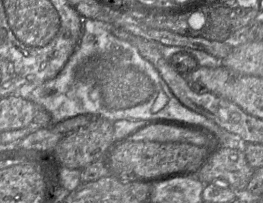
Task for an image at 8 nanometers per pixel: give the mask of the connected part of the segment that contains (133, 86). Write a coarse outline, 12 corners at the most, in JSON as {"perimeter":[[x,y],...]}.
{"perimeter":[[85,19],[59,74],[16,94],[51,115],[200,124],[114,26]]}

